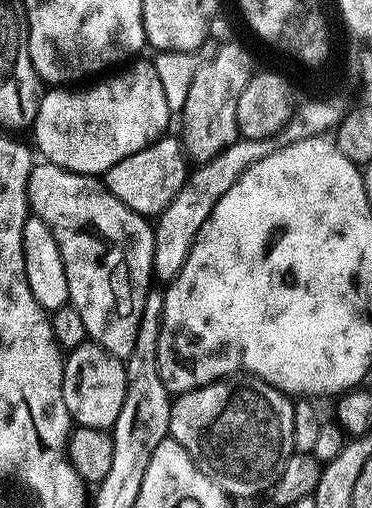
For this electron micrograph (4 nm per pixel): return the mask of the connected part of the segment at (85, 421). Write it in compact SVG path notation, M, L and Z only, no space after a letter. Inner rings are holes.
M83 342L72 353L64 356L64 381L62 382L62 394L66 402L66 410L72 415L73 421L82 428L111 429L118 418L122 408L123 398L126 396L127 374L125 361L110 353L95 342Z

